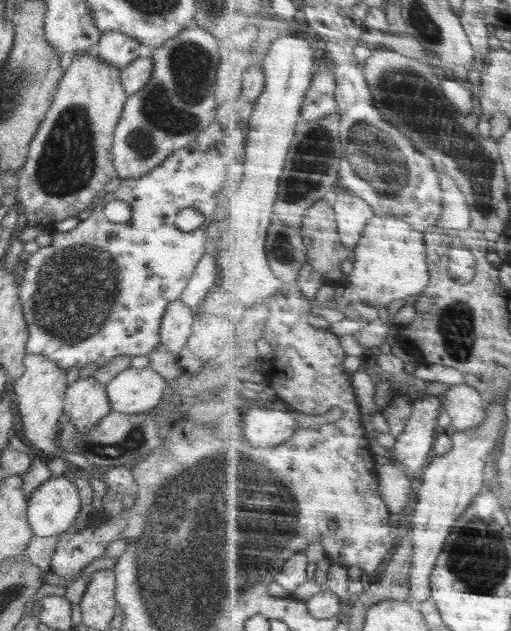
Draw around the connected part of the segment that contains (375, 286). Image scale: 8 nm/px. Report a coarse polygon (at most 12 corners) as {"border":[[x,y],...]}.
{"border":[[376,216],[348,286],[376,309],[432,281],[426,233]]}

